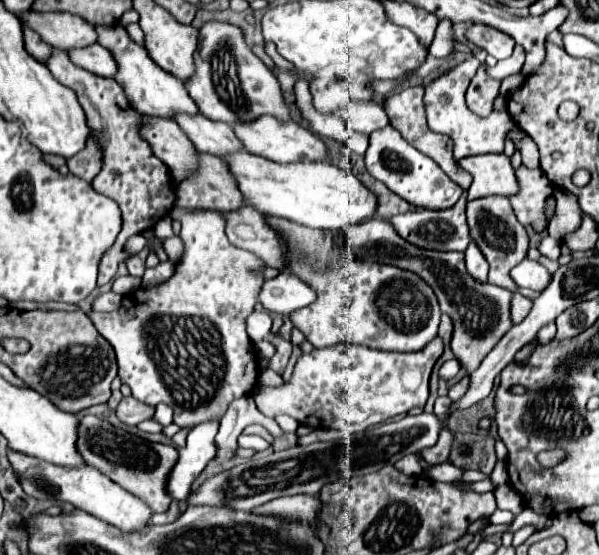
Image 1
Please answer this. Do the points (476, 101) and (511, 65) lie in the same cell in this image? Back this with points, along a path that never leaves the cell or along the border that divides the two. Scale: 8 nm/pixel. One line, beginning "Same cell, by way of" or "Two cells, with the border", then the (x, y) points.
Two cells, with the border (483, 63), (486, 66), (488, 74), (492, 78), (501, 79)

